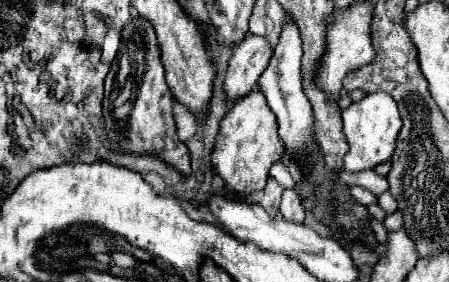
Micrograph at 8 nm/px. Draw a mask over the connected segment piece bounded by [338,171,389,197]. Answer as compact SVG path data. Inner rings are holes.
M341 171L338 176L338 184L340 185L361 185L367 191L371 191L373 195L381 195L383 191L389 189L389 184L385 177L379 177L375 171L359 171L359 173L347 173Z

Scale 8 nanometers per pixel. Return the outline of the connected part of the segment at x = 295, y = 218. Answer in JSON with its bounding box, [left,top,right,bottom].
[279,189,305,223]

